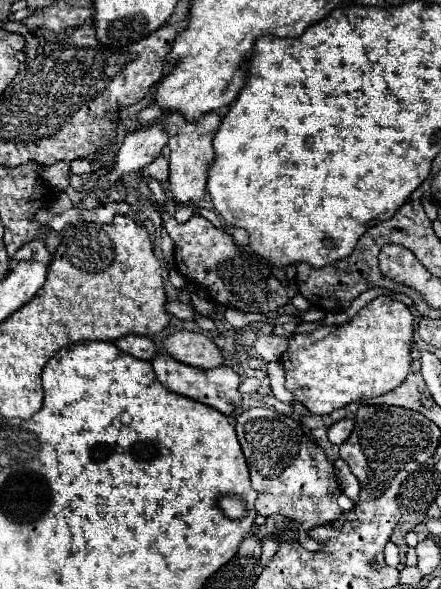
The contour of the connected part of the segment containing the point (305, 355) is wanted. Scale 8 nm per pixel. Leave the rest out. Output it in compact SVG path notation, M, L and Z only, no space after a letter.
M381 295L373 299L367 307L363 307L349 323L329 327L329 331L323 335L321 335L321 327L315 329L313 333L295 333L287 345L287 351L281 355L281 365L287 375L285 387L313 415L329 415L333 409L393 391L405 381L411 369L413 327L415 321L407 305L403 305L401 301L389 295Z

